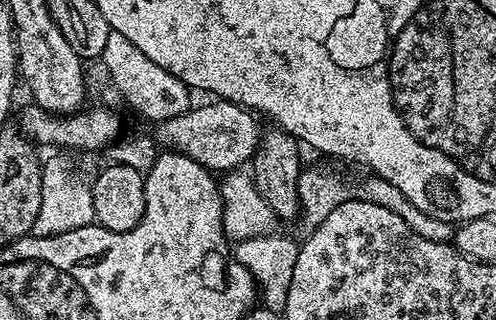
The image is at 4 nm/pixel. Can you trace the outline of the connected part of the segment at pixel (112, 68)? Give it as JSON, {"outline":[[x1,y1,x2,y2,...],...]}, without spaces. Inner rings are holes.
{"outline":[[113,31,109,34,101,57,102,64,112,86,119,91,124,102,147,120,162,122,175,115,181,115,192,107,192,89,182,84,171,72,161,70,157,62,145,58,145,54,141,54,141,50,137,50,137,46,133,46,133,42,129,42,129,38,124,38,121,34]]}

